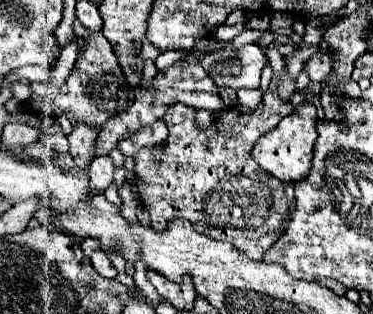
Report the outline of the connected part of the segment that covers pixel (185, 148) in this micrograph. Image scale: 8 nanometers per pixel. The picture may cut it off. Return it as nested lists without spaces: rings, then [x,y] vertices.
[[[271,83],[259,107],[255,109],[247,109],[241,105],[227,107],[219,117],[213,119],[213,125],[203,129],[197,127],[195,123],[193,107],[173,103],[165,111],[163,121],[169,129],[165,143],[145,147],[135,155],[135,185],[141,203],[149,211],[151,225],[155,231],[165,231],[165,227],[173,219],[187,219],[197,233],[217,241],[227,241],[233,247],[237,247],[237,251],[243,251],[249,259],[263,259],[263,253],[283,235],[289,215],[293,213],[295,207],[293,183],[281,183],[279,179],[271,177],[251,157],[257,139],[267,131],[271,131],[285,115],[293,111],[293,105],[289,101],[283,101],[275,89],[277,83]]]

